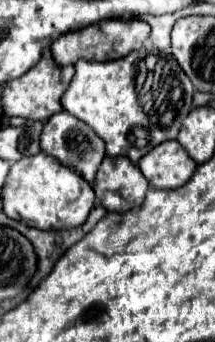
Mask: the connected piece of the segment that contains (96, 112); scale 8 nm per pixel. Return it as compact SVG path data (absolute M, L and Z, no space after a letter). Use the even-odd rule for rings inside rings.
M131 52L129 56L111 62L79 60L75 64L75 76L61 98L63 110L87 122L103 138L109 156L127 156L133 164L137 164L137 160L143 158L159 142L173 138L171 128L153 124L137 100L135 76L139 60L139 52Z

